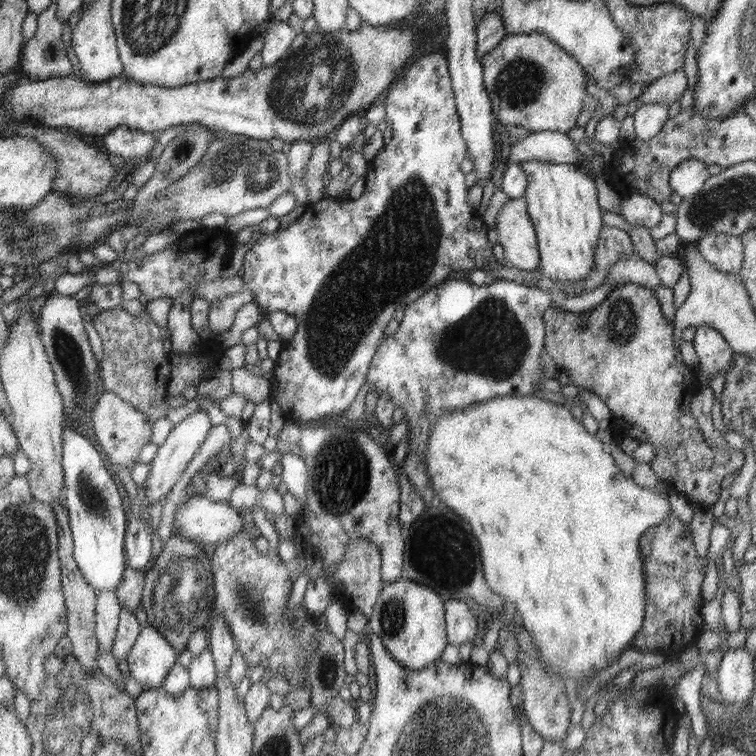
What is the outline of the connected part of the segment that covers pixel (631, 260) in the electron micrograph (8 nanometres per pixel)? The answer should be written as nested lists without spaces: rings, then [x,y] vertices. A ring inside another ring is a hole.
[[[626,256],[608,267],[608,278],[604,283],[634,282],[653,289],[661,284],[655,265],[636,256]]]

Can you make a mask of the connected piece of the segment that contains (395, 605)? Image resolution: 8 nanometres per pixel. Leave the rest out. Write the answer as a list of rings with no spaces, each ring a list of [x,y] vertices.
[[[405,576],[383,588],[366,630],[379,636],[391,656],[405,668],[420,670],[438,662],[449,644],[446,616],[446,600],[439,592]]]

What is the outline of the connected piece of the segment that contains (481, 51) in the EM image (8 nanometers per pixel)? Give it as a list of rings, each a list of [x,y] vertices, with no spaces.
[[[488,10],[482,18],[479,19],[478,26],[476,26],[476,55],[478,59],[486,53],[496,48],[502,38],[507,36],[505,29],[505,19],[502,18],[499,12]]]

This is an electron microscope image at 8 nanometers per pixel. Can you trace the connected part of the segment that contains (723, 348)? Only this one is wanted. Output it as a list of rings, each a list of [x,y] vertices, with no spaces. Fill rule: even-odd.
[[[700,325],[691,340],[699,356],[700,386],[710,386],[712,377],[727,369],[733,356],[733,348],[724,340],[718,329]]]

